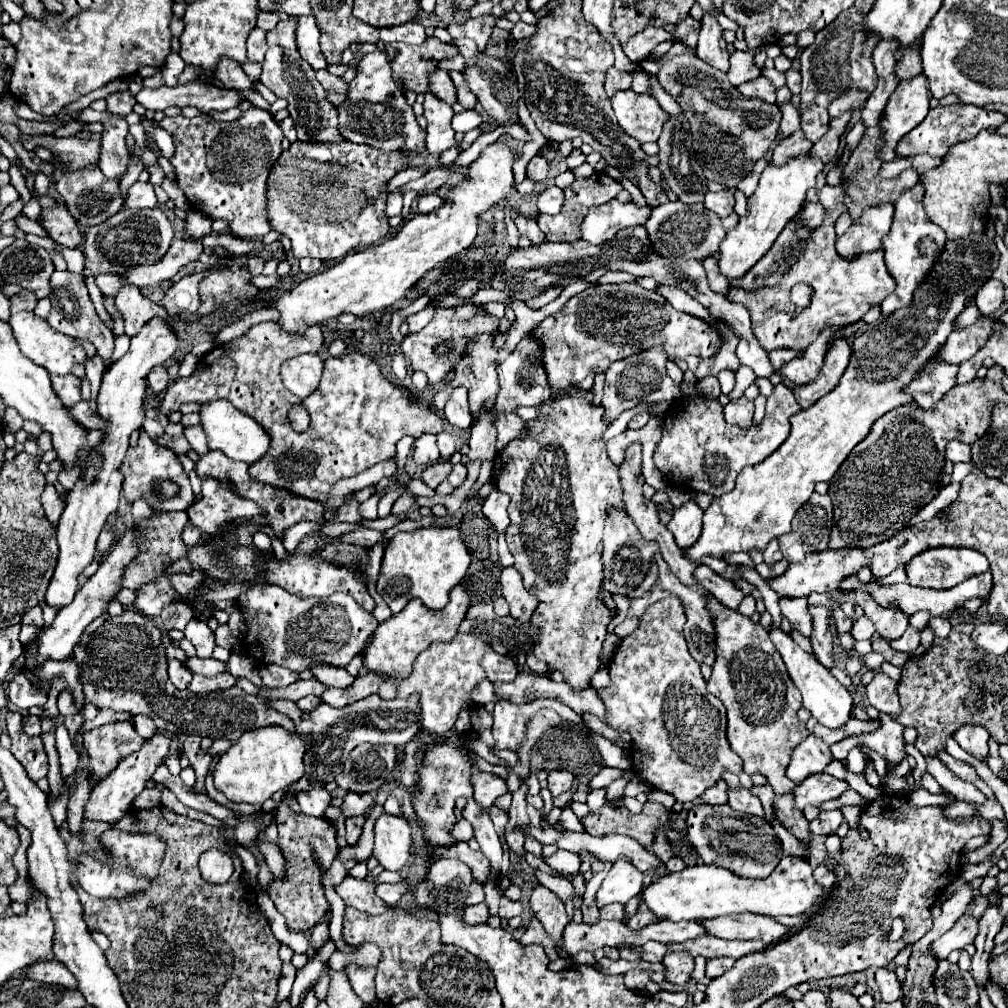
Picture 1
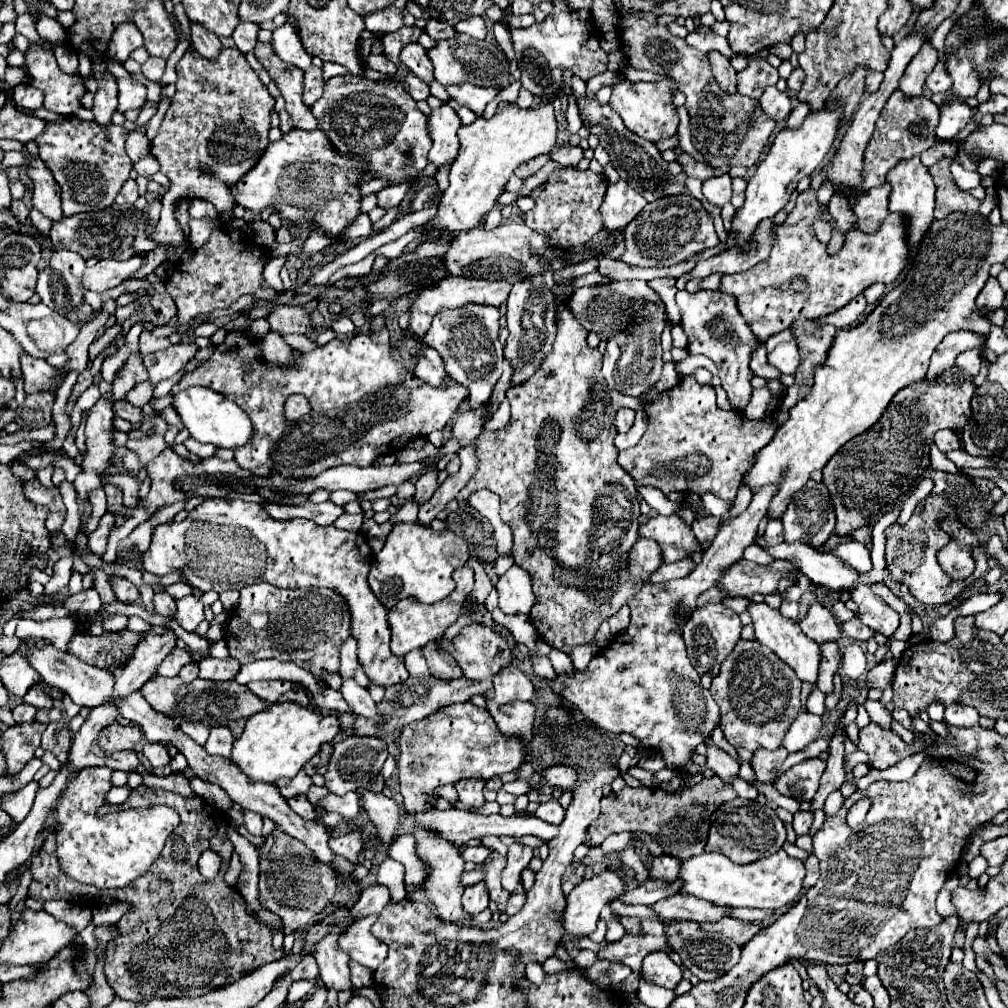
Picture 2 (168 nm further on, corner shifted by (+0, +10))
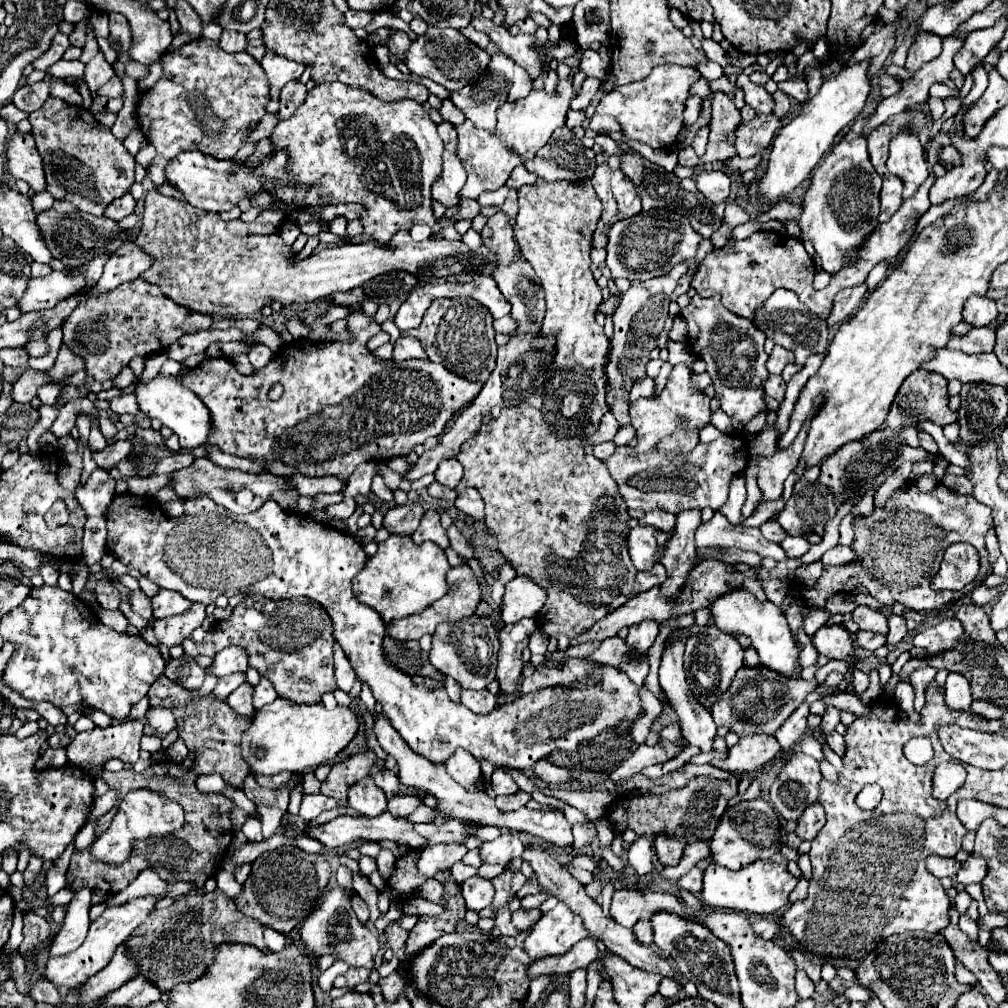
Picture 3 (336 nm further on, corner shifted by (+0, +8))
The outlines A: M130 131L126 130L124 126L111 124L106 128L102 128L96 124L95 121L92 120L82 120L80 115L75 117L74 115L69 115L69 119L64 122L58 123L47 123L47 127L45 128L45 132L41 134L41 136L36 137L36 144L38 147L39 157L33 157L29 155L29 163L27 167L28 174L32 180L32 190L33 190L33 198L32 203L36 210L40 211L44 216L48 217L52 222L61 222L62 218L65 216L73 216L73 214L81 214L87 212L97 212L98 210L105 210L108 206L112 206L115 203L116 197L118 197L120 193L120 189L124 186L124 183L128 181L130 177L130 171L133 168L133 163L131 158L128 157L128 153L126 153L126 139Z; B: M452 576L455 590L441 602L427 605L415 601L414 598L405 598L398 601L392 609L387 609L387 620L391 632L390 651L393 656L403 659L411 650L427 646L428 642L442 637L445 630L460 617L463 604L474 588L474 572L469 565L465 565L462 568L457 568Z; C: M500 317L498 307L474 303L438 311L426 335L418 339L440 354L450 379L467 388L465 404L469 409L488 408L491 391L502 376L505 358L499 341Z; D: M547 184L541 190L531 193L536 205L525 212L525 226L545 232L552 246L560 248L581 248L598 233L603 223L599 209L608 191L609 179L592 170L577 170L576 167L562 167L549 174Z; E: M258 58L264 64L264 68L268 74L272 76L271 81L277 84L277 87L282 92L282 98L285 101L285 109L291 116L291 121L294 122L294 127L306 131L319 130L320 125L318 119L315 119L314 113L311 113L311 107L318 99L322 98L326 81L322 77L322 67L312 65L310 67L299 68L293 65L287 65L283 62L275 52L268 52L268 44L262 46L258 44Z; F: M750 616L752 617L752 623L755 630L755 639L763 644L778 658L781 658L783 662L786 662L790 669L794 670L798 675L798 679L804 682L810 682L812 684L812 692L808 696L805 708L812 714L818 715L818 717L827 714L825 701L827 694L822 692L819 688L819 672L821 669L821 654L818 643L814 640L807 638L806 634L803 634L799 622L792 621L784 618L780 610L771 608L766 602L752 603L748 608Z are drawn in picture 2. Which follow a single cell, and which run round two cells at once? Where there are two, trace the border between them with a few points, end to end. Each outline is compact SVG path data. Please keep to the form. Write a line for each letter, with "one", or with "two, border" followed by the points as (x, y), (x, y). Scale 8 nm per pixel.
A: two, border (39, 156), (59, 186), (60, 206), (65, 215)
B: one
C: one
D: one
E: two, border (304, 68), (302, 97), (303, 101), (311, 106)
F: one

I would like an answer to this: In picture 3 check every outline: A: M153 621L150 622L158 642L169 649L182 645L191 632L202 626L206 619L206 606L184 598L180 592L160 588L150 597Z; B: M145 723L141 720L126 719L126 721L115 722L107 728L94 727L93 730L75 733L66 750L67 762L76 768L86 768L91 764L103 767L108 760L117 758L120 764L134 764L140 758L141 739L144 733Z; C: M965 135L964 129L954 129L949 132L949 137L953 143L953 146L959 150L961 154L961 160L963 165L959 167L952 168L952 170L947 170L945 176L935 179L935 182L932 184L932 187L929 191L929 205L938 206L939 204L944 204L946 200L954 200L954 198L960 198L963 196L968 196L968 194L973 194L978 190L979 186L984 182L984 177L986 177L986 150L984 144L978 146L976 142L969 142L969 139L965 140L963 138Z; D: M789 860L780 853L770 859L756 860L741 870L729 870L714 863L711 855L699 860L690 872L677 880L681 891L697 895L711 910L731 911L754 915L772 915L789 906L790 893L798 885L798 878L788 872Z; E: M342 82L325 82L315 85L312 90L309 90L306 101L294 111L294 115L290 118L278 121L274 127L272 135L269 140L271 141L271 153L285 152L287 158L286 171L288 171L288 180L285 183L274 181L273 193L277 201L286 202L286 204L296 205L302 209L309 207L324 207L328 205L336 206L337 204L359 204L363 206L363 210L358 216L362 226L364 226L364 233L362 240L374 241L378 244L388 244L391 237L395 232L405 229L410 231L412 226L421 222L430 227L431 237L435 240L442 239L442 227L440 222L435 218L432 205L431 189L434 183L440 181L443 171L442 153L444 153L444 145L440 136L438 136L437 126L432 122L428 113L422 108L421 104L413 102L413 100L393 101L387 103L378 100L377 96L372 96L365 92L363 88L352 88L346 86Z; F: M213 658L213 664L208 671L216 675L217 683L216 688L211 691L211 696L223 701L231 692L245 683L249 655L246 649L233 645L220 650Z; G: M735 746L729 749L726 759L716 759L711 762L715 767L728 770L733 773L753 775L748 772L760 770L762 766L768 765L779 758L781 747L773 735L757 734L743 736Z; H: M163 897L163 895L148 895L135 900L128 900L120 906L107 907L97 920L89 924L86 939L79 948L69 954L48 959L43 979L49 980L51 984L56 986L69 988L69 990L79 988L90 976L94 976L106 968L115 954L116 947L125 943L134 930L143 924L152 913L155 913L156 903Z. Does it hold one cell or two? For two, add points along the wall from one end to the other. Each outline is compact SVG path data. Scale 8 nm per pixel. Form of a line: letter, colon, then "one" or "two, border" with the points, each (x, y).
A: two, border (191, 603), (180, 614), (153, 619)
B: one
C: one
D: two, border (713, 863), (711, 862), (703, 871), (702, 887), (697, 895)
E: one
F: two, border (244, 673), (234, 672), (222, 675), (217, 679)
G: one
H: one

